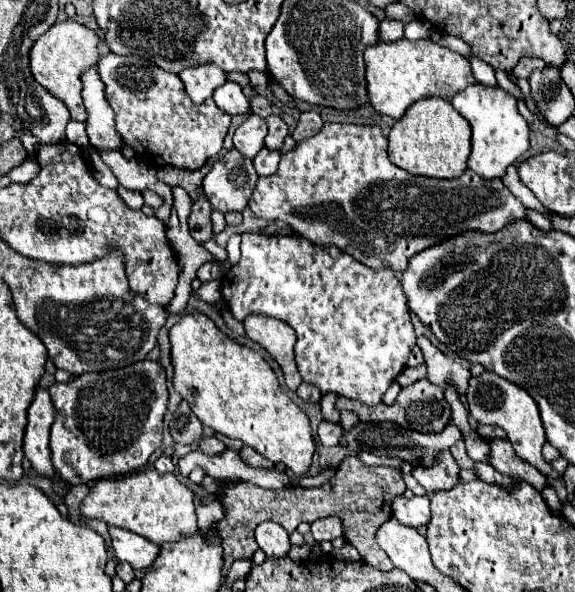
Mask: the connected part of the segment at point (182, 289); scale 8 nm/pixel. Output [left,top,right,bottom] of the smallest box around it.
[165,187,213,313]

